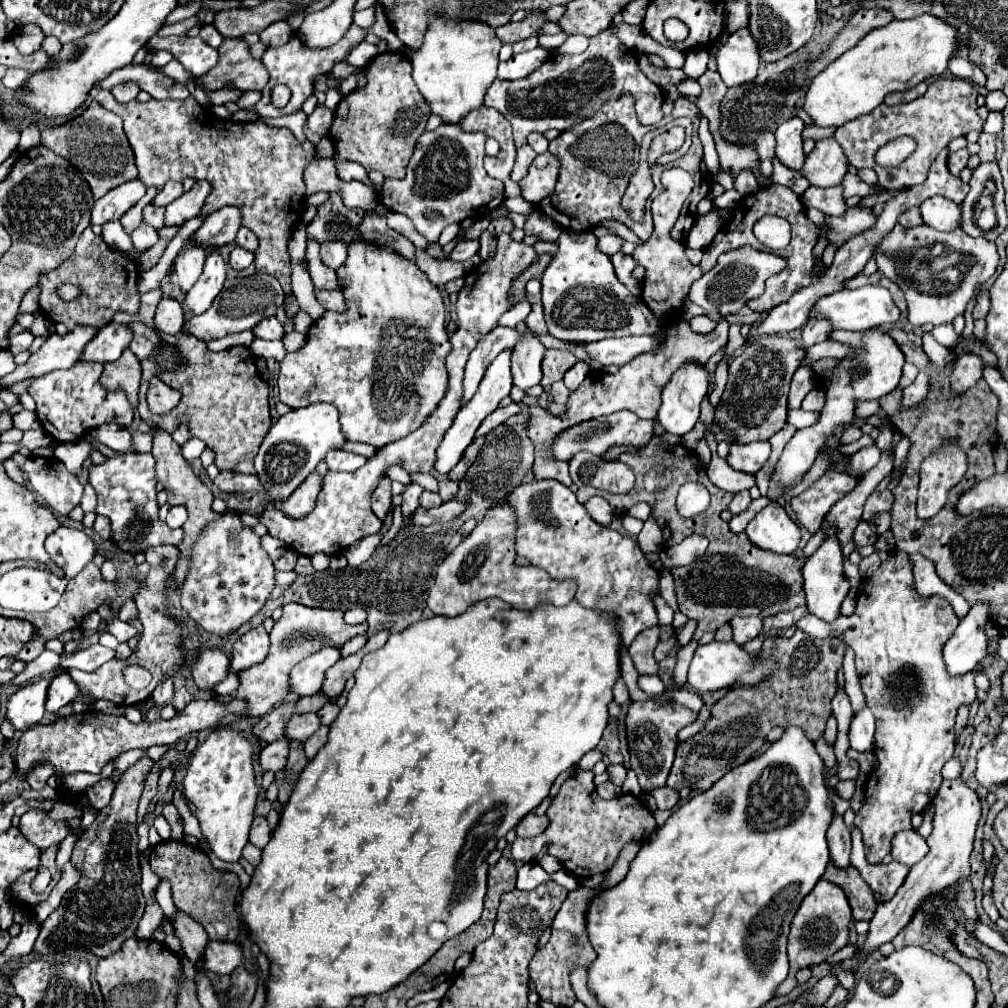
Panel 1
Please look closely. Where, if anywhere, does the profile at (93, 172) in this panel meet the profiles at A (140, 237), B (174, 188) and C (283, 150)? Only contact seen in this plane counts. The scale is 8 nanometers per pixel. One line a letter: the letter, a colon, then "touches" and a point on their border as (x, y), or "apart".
A: apart
B: apart
C: touches (123, 132)

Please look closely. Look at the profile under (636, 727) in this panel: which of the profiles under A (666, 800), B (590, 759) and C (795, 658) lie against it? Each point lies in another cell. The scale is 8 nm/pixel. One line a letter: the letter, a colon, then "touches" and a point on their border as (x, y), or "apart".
A: touches (655, 787)
B: apart
C: touches (672, 763)

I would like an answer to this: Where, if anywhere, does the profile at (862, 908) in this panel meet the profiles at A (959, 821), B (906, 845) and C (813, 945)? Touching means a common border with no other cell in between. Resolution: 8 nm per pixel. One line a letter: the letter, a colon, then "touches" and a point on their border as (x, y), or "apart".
A: touches (875, 911)
B: apart
C: touches (843, 892)

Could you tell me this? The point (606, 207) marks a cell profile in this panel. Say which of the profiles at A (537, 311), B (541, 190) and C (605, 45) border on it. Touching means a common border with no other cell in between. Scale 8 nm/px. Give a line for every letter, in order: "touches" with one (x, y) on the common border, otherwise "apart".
A: apart
B: touches (557, 177)
C: touches (603, 104)

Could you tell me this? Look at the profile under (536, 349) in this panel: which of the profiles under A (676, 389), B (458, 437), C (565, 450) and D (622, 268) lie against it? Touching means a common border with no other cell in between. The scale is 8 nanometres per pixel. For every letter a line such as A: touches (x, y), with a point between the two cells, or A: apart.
A: apart
B: touches (510, 368)
C: apart
D: apart

